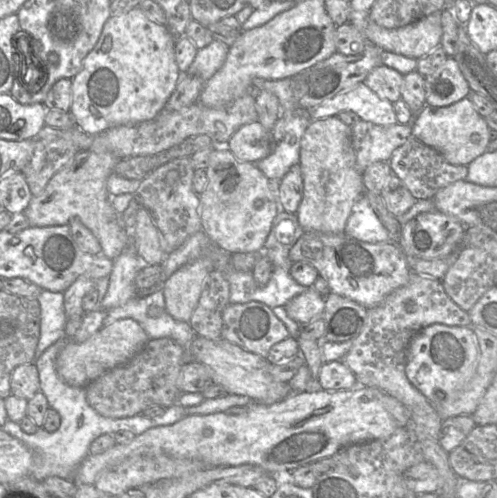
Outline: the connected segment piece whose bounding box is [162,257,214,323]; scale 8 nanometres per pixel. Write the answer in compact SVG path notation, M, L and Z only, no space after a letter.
M201 257L175 271L162 285L166 312L175 320L189 323L207 275L214 270L210 258Z

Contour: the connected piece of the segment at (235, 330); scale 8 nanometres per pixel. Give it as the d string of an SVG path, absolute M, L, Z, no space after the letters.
M229 303L222 313L221 337L266 358L271 347L290 336L286 326L264 303Z

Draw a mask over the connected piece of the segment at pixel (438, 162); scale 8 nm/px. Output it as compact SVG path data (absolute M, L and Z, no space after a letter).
M414 137L408 139L396 149L388 163L392 172L418 200L432 199L439 190L454 182L465 180L468 174L468 167L466 165L450 164L440 152L423 144Z

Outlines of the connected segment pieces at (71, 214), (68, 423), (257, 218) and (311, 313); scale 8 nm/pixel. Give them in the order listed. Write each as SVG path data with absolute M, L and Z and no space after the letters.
M90 149L79 151L62 169L48 182L44 191L38 196L32 196L27 208L23 211L30 227L58 226L68 224L73 218L78 218L97 238L101 245L101 254L114 260L129 246L130 230L120 221L119 214L111 205L111 195L107 190L107 179L114 173L114 168L120 158L109 151L95 152Z
M64 337L50 345L35 362L40 382L39 391L46 397L49 407L56 410L60 415L60 427L55 432L48 432L44 428L38 428L34 434L27 434L21 429L19 422L13 422L9 419L1 427L2 430L22 441L34 452L32 477L37 481L44 481L51 476L72 480L77 468L89 454L90 444L103 434L113 435L119 430L128 430L137 436L153 427L174 424L188 415L225 412L232 406L249 408L253 402L247 396L227 394L220 398L205 399L199 405L191 407L183 407L176 403L165 408L164 414L155 418L149 418L143 414L124 418L104 417L88 404L85 388L70 386L57 374L56 358L65 346L66 341L67 338Z
M217 147L212 151L205 170L208 182L199 195L199 214L204 233L229 254L261 251L272 222L280 211L270 179L256 163L238 160L226 147Z
M313 287L292 298L283 306L288 316L301 326L322 317L325 298Z

